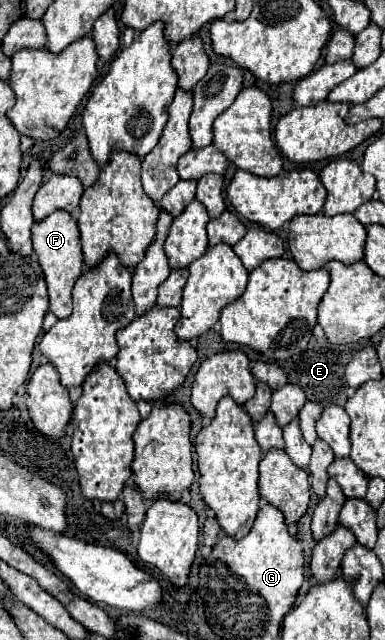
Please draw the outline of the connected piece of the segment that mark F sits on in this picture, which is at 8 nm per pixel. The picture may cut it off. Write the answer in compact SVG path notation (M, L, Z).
M55 210L43 220L35 222L33 228L33 250L39 256L39 264L45 274L47 290L49 290L49 310L57 318L67 318L71 314L71 290L79 274L83 272L83 252L79 242L79 226L77 220L67 210Z

